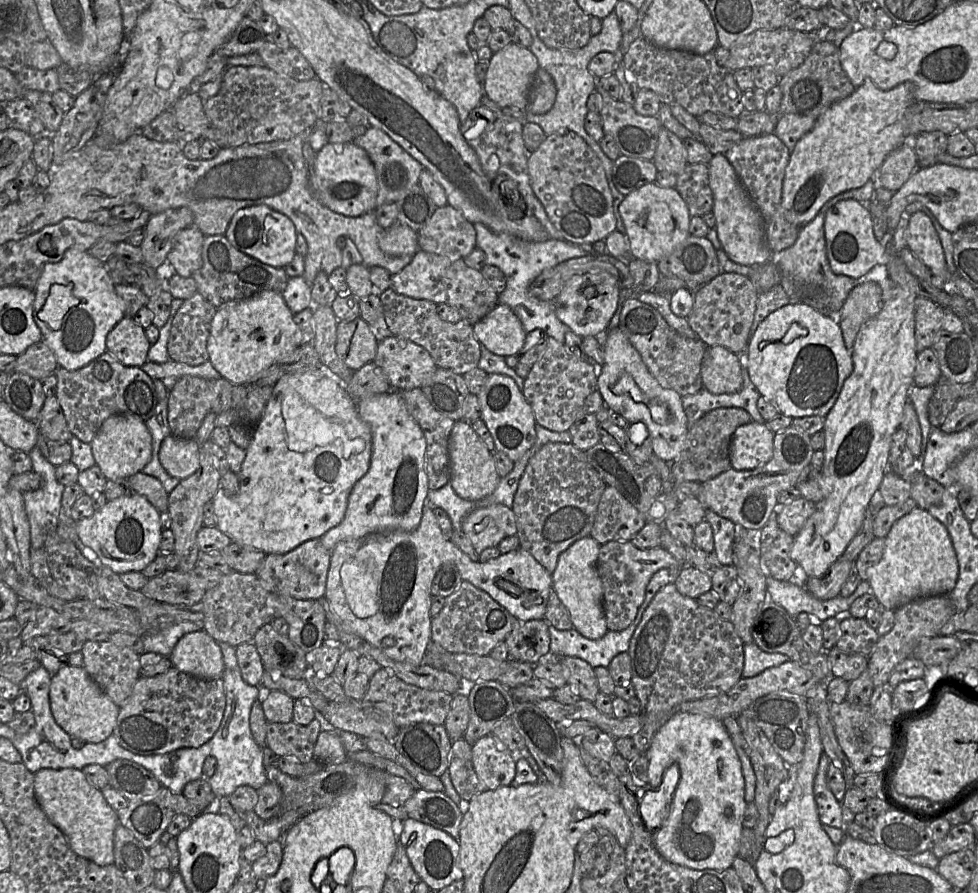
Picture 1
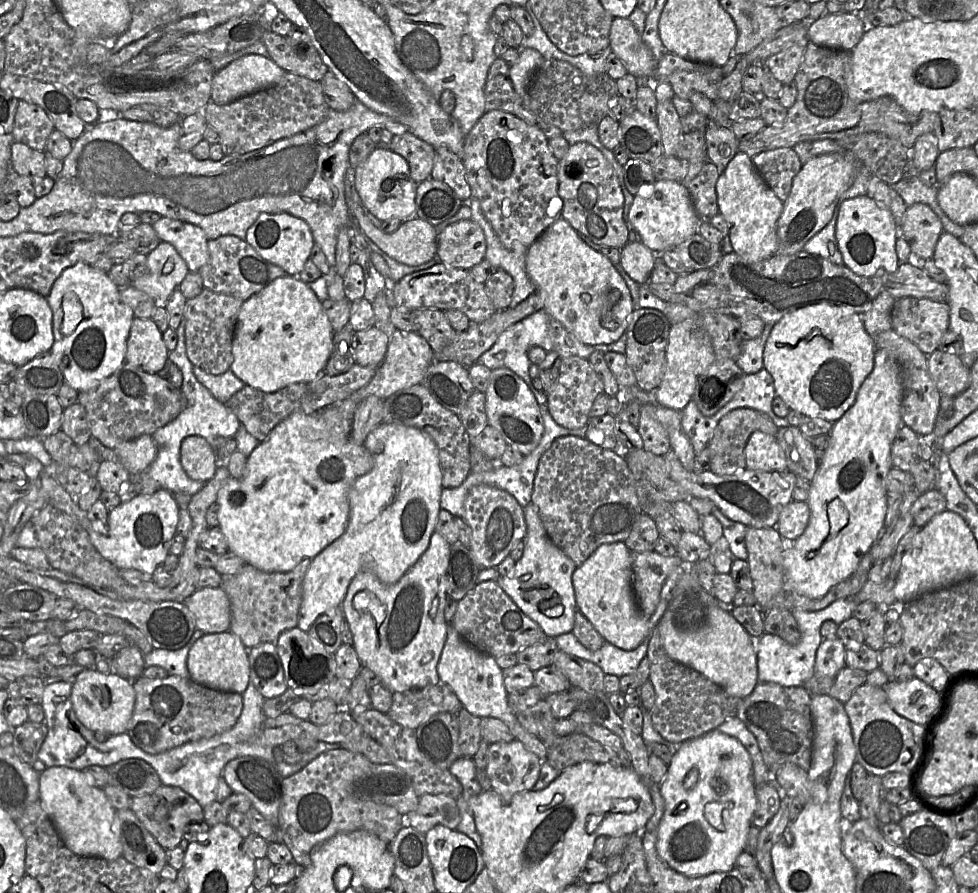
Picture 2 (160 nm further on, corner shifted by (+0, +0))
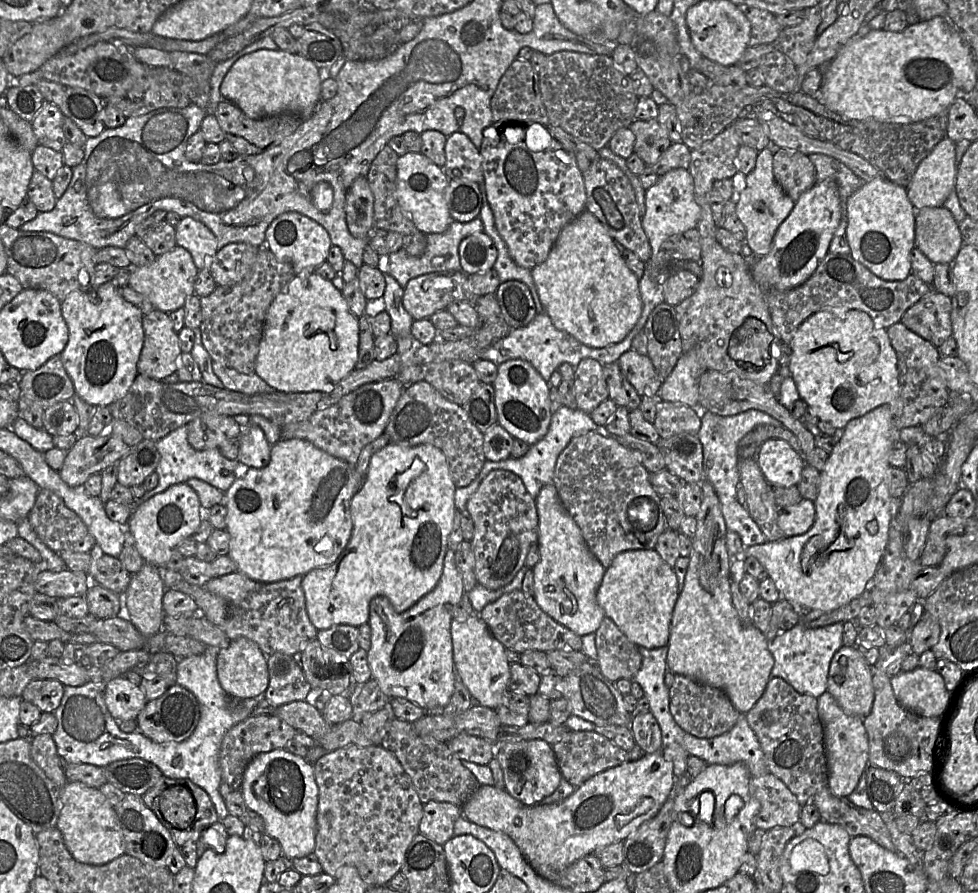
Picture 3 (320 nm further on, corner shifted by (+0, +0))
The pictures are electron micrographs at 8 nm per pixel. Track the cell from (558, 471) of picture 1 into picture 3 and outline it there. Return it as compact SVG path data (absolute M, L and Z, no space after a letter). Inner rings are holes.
M589 431L574 437L557 459L553 484L564 507L581 529L588 549L605 568L622 552L654 550L658 537L668 529L661 497L650 483L650 473L629 449L606 432Z

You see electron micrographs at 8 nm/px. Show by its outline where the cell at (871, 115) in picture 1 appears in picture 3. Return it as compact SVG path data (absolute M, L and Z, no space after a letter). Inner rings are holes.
M816 181L810 189L800 195L788 217L778 227L769 253L754 259L754 281L763 287L778 290L788 290L803 284L829 253L829 244L840 220L841 205L836 181Z

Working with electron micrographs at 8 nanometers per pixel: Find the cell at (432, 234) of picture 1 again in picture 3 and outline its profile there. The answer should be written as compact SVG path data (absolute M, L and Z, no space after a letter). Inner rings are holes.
M484 231L465 237L459 245L461 271L474 274L492 269L497 259L497 248Z

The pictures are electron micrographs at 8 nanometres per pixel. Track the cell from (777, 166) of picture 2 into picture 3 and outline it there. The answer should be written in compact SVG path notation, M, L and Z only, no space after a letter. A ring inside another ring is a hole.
M775 148L773 174L778 185L795 202L816 183L816 170L808 155L787 148Z

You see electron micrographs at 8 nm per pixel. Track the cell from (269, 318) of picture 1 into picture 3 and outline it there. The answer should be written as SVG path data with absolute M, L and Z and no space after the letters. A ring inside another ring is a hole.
M318 274L297 275L270 305L255 362L255 374L277 392L330 392L350 374L358 359L359 320L354 316L341 290Z

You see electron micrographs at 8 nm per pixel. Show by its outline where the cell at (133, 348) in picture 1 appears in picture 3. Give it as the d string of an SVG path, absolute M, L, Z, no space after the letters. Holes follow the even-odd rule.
M152 310L143 315L144 343L137 363L138 373L163 380L176 372L181 352L177 333L167 312Z

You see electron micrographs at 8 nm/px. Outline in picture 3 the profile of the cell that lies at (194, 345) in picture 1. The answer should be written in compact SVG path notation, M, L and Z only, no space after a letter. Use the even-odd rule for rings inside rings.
M263 245L259 246L256 261L242 281L230 286L217 286L209 295L199 297L202 314L199 331L202 344L209 353L212 362L219 362L225 367L243 374L255 373L255 362L263 336L266 313L276 296L295 277L296 274L291 264L278 261L268 247Z

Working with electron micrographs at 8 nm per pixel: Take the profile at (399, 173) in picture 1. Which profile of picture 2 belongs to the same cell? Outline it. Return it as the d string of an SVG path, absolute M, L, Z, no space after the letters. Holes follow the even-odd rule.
M410 132L394 135L389 150L401 155L409 164L410 178L416 183L431 176L436 149Z

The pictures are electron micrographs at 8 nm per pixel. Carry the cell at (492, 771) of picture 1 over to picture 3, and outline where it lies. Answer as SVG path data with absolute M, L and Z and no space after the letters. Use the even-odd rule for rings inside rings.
M540 739L499 745L495 748L495 758L503 771L504 789L526 806L537 805L553 794L563 778L552 746Z

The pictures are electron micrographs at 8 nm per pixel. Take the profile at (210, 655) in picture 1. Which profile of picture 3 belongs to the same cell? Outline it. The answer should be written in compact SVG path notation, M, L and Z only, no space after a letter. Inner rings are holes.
M244 637L216 650L216 671L223 690L239 700L264 696L269 684L267 656Z

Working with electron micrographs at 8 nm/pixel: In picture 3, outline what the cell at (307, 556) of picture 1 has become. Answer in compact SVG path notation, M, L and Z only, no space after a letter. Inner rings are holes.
M240 571L210 579L204 586L228 604L228 616L221 626L230 640L244 637L254 642L265 655L276 652L299 654L317 637L318 629L309 619L302 589L303 576L272 583L252 580Z

